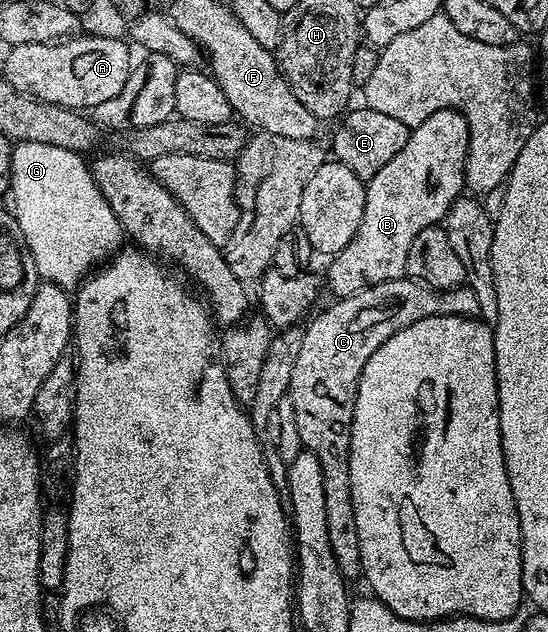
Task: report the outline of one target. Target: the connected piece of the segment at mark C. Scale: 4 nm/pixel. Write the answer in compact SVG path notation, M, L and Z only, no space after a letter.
M403 277L372 285L352 297L338 299L331 307L320 311L305 324L303 344L293 366L288 397L292 401L292 422L298 430L301 446L314 453L320 461L329 544L332 545L336 564L344 579L353 581L362 575L362 562L360 537L356 533L356 513L352 513L348 457L360 373L364 365L368 365L368 357L372 357L372 353L376 353L376 349L380 349L380 345L384 345L392 333L433 315L463 315L476 319L480 316L480 304L476 293L472 293L468 286L435 291L423 283Z

